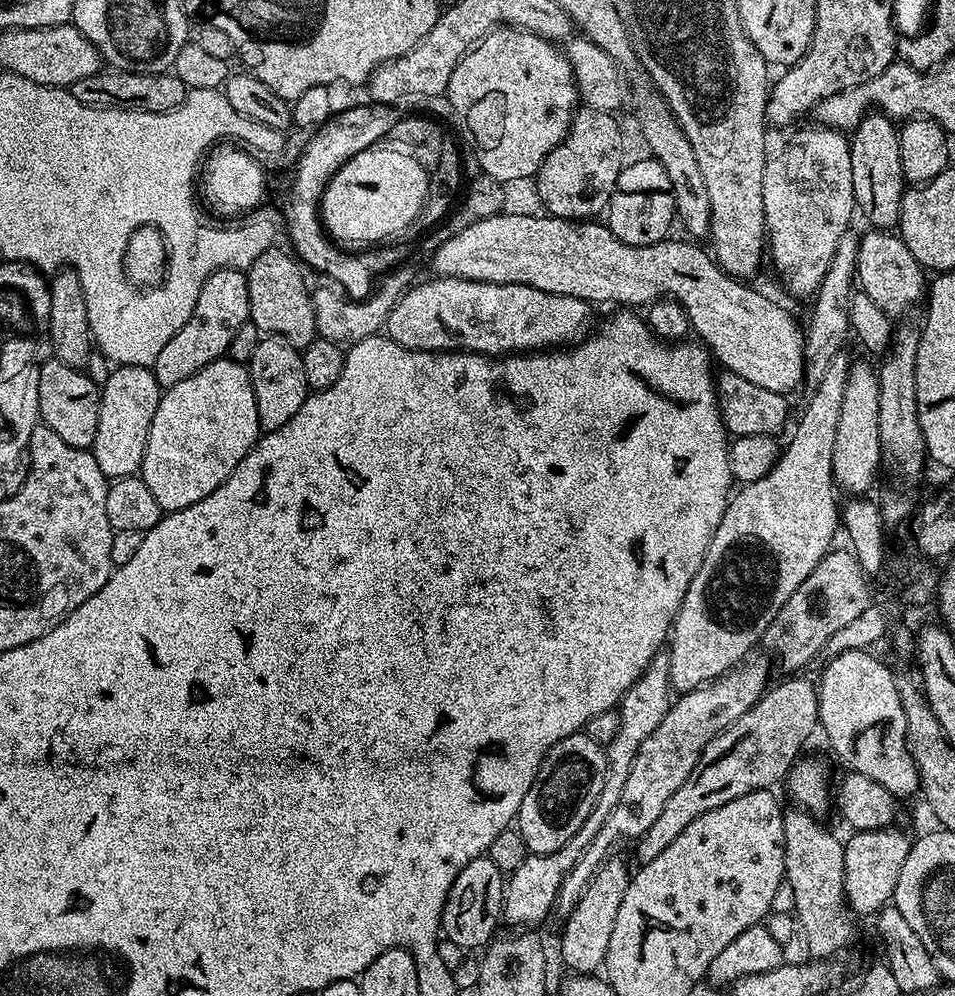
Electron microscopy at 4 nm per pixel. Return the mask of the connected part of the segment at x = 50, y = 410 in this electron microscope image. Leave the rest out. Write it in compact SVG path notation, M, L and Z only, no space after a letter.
M48 358L45 364L39 365L38 374L38 410L39 419L62 442L75 448L91 449L94 434L98 434L98 414L100 413L101 387L91 381L86 371L74 366L66 366L66 362Z

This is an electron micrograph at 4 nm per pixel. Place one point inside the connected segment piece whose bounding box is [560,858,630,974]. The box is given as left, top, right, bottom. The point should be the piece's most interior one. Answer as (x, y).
(586, 937)

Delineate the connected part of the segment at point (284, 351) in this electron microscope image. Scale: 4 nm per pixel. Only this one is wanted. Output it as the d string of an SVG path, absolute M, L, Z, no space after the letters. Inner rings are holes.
M265 335L258 342L258 350L254 350L254 358L250 365L254 398L258 402L258 422L264 432L278 430L278 426L286 426L294 414L306 402L310 394L306 382L306 369L302 367L301 349L294 347L280 336Z

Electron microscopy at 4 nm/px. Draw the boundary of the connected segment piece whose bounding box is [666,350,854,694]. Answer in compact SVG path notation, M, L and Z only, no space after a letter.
M841 350L834 354L830 366L826 366L826 374L822 374L820 381L811 389L812 397L809 398L788 445L783 445L779 460L764 477L752 484L743 485L741 492L736 490L731 493L722 514L722 522L718 522L718 530L714 530L714 538L706 550L706 558L698 574L694 574L680 612L676 615L676 622L672 625L670 647L666 655L668 681L677 693L703 688L705 684L711 684L741 663L749 655L747 652L763 641L766 630L786 605L787 599L798 590L802 582L806 582L806 578L810 578L810 570L814 570L814 566L818 566L821 558L833 547L832 539L836 532L838 536L842 524L842 512L838 504L836 508L838 487L832 476L831 458L842 396L853 363L853 357L848 357L847 351Z

